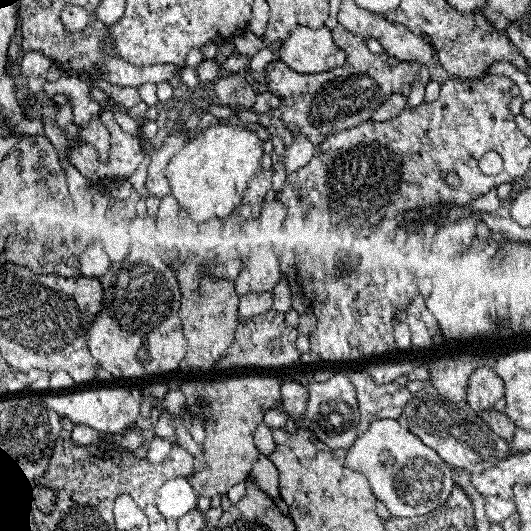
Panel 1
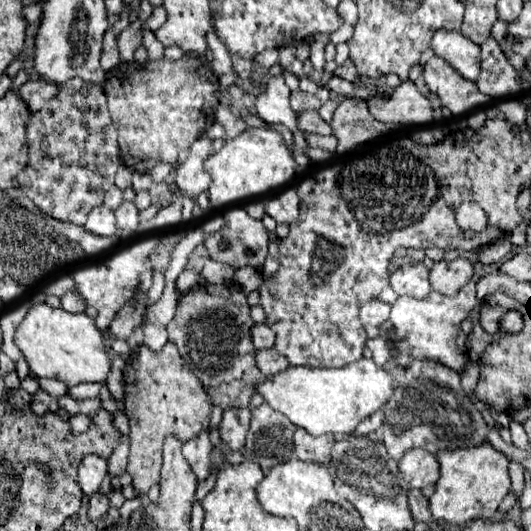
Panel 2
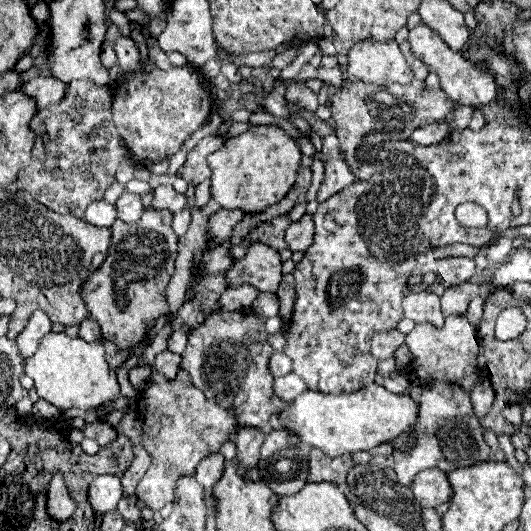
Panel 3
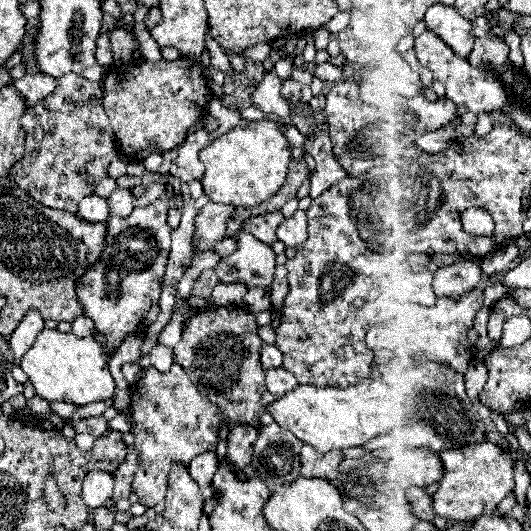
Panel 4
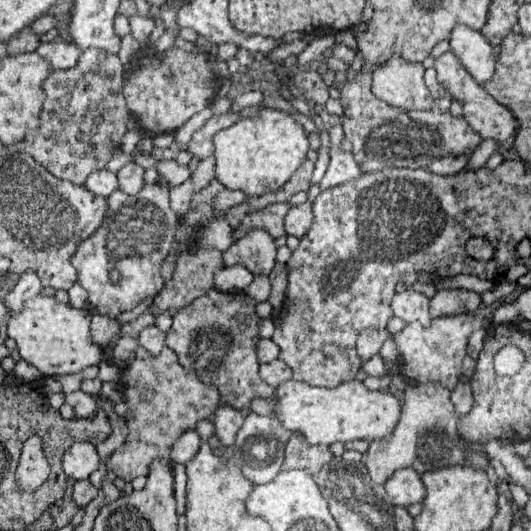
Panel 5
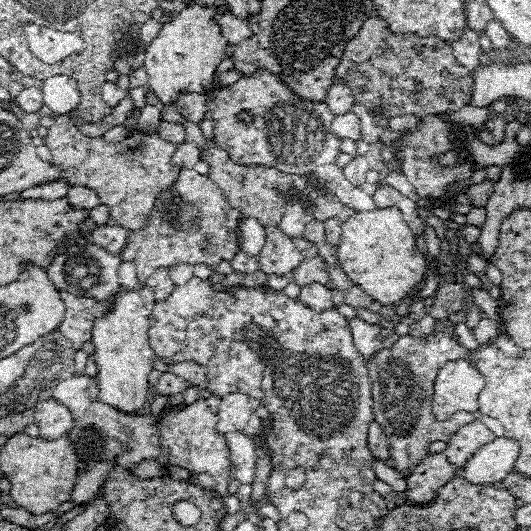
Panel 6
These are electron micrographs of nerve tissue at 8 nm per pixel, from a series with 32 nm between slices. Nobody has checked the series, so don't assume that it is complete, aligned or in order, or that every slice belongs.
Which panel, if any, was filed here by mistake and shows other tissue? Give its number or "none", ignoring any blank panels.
none

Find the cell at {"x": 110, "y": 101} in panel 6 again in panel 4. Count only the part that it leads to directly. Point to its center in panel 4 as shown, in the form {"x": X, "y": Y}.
{"x": 97, "y": 426}

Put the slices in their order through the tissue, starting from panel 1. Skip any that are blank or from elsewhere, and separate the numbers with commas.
1, 6, 5, 3, 4, 2

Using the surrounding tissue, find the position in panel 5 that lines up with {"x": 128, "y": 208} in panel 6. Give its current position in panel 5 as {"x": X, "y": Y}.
{"x": 200, "y": 399}

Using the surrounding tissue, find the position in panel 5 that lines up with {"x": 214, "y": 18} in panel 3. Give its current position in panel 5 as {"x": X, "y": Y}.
{"x": 232, "y": 0}

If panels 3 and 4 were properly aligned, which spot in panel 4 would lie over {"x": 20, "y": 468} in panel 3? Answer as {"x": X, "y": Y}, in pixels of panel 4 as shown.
{"x": 13, "y": 462}

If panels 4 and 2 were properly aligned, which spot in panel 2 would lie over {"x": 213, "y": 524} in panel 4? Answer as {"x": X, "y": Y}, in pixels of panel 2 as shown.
{"x": 208, "y": 505}

